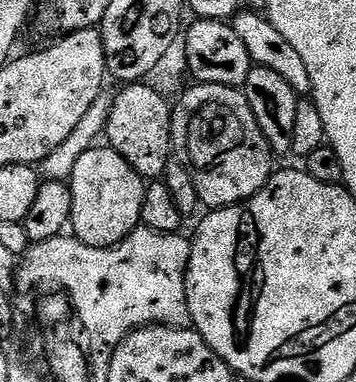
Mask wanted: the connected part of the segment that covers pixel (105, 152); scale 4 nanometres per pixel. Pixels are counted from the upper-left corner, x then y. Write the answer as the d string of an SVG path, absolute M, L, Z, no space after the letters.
M95 145L83 153L83 157L75 161L73 177L68 184L73 202L71 231L88 247L114 247L141 226L146 180L112 147Z

